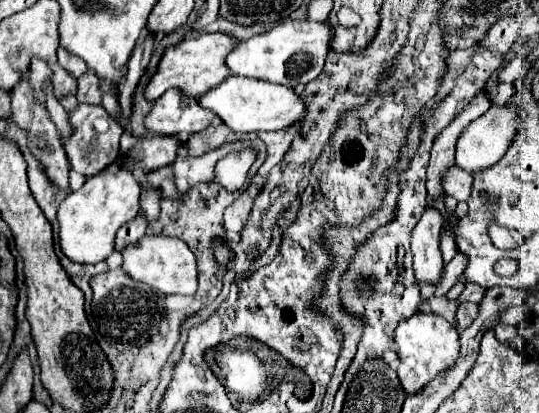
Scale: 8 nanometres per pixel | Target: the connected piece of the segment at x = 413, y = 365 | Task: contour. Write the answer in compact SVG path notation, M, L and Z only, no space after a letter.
M419 311L417 315L405 319L399 323L395 331L395 345L399 355L399 371L397 375L401 379L401 385L407 395L415 395L415 391L423 391L427 383L439 373L443 373L455 359L459 359L459 333L451 327L449 321L435 313Z

